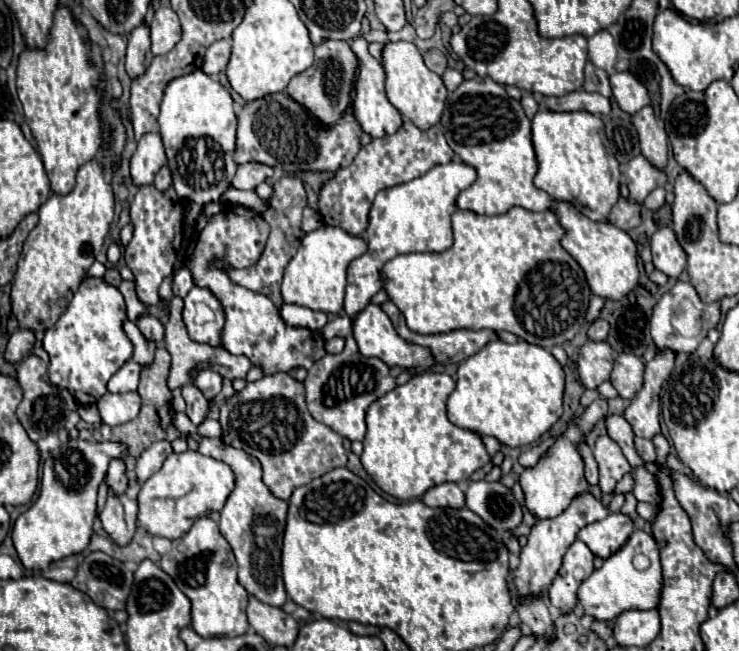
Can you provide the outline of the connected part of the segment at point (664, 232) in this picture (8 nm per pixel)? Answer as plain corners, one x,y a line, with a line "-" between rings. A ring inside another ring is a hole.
670,226
656,230
650,242
650,248
654,256
654,266
666,276
676,278
686,268
686,252
678,244
676,234
672,232

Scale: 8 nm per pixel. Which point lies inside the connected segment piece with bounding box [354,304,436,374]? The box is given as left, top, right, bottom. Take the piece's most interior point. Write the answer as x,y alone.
376,337

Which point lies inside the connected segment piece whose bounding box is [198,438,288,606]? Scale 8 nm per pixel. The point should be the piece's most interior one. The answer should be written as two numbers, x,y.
252,522

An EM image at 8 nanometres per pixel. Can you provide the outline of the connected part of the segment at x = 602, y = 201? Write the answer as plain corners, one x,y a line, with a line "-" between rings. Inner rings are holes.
538,110
532,118
532,142
538,158
538,174
534,178
536,188
548,192
558,202
572,204
578,212
594,222
606,222
610,208
620,198
620,164
613,152
605,147
604,122
590,112
552,112

